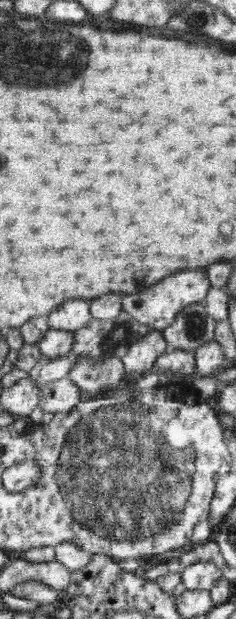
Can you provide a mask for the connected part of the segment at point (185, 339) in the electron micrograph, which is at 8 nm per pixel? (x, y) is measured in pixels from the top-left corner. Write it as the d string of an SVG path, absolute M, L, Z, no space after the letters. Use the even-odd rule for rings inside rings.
M202 302L189 305L181 311L177 321L162 333L168 351L183 350L195 352L207 342L215 342L217 321L206 313Z

